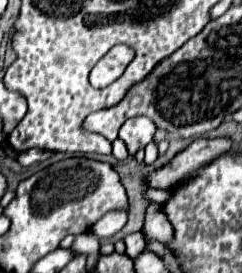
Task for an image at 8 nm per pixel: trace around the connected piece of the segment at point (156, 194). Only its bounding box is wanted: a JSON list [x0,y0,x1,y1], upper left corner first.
[146,188,171,205]

